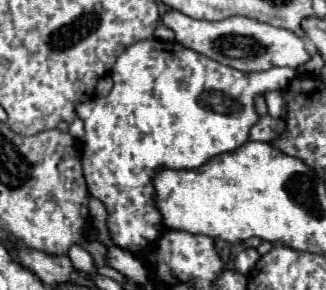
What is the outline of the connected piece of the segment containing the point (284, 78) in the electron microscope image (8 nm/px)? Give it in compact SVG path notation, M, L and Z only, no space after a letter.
M149 39L149 41L139 41L139 43L133 43L131 47L125 49L123 55L119 55L117 63L113 65L111 69L111 77L113 77L113 89L107 97L97 97L93 99L93 105L81 105L75 109L77 111L77 117L85 123L85 135L81 139L81 147L83 147L83 153L81 153L81 163L83 163L83 173L85 173L85 181L87 181L87 189L93 197L97 197L99 201L103 201L103 205L107 207L107 229L109 229L109 237L113 239L113 243L125 251L131 251L131 253L139 253L139 251L145 251L149 249L161 235L161 215L159 211L155 209L155 203L153 203L153 185L151 185L151 179L155 175L157 169L161 167L169 167L169 169L197 169L201 167L205 161L213 159L215 155L221 155L221 153L227 153L227 151L235 151L237 147L241 147L243 143L247 143L249 139L249 129L257 123L259 115L255 113L255 107L253 107L253 97L255 95L263 95L267 91L273 91L273 89L285 89L289 79L293 79L293 75L297 75L291 67L273 67L269 71L261 71L261 73L243 73L243 71L237 71L233 67L227 67L227 65L221 65L221 63L215 63L213 59L207 59L205 55L199 55L197 51L191 51L189 47L183 47L181 43L177 41L159 41L159 39Z

